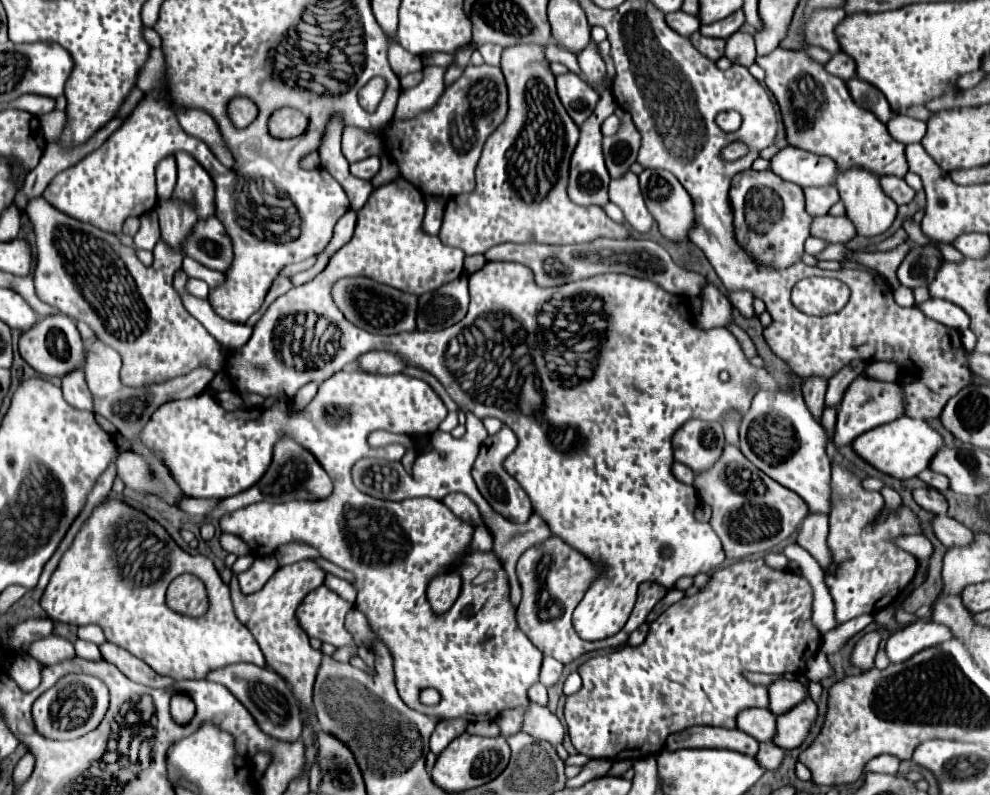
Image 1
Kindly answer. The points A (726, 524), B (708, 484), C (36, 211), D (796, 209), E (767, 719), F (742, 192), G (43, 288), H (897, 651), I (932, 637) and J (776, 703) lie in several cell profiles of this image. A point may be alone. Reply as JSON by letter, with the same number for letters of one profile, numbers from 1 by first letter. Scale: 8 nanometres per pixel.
{"A":1,"B":1,"C":2,"D":3,"E":4,"F":3,"G":2,"H":5,"I":5,"J":6}

